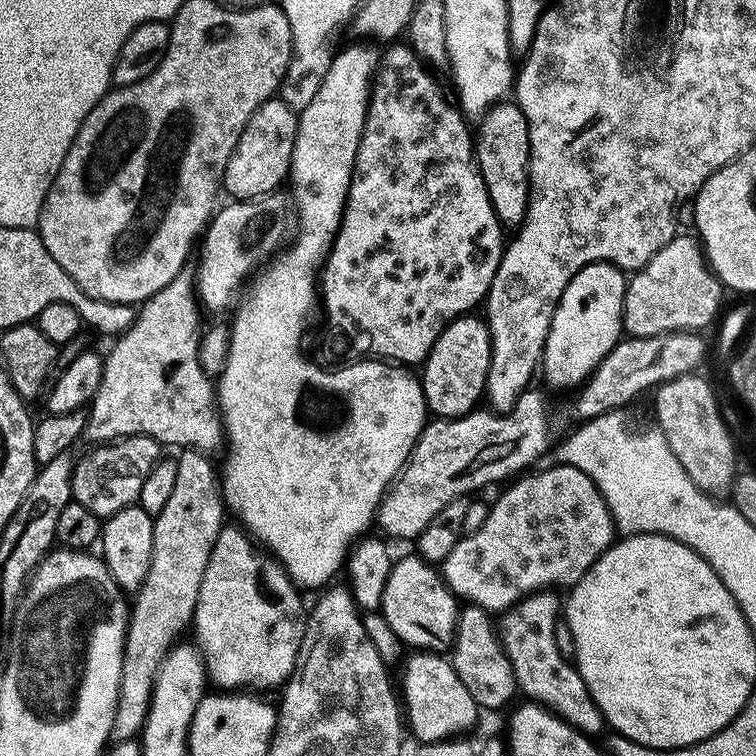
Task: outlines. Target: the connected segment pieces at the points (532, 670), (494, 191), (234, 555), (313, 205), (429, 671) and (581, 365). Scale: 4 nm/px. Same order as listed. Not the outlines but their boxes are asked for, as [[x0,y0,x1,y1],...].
[[499,591,609,738],[474,102,532,227],[194,526,309,694],[290,42,381,227],[404,652,482,745],[542,264,628,389]]

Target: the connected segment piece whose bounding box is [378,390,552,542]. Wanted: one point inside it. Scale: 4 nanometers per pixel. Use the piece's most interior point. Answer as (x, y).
(452, 458)

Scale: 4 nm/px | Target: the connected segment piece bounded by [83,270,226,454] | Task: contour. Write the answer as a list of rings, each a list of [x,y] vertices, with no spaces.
[[[195,271],[180,272],[170,286],[143,304],[130,331],[113,343],[116,345],[104,360],[104,377],[87,413],[88,426],[83,434],[85,441],[93,440],[93,445],[103,446],[127,440],[129,436],[149,436],[161,446],[168,447],[169,444],[175,450],[192,449],[205,454],[212,454],[220,443],[225,443],[225,427],[218,415],[217,389],[200,359],[202,332],[196,327],[200,324],[202,308],[198,303],[197,288]]]

